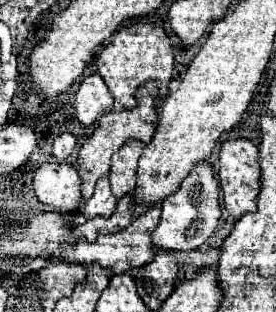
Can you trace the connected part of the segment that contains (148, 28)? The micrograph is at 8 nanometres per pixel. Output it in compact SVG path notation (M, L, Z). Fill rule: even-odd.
M138 22L132 26L120 28L96 58L96 72L104 78L112 96L128 110L136 106L134 94L138 86L142 86L142 82L148 82L148 80L154 80L158 84L160 102L162 102L168 96L172 66L174 66L174 54L172 54L170 38L162 26L150 24L150 22Z

